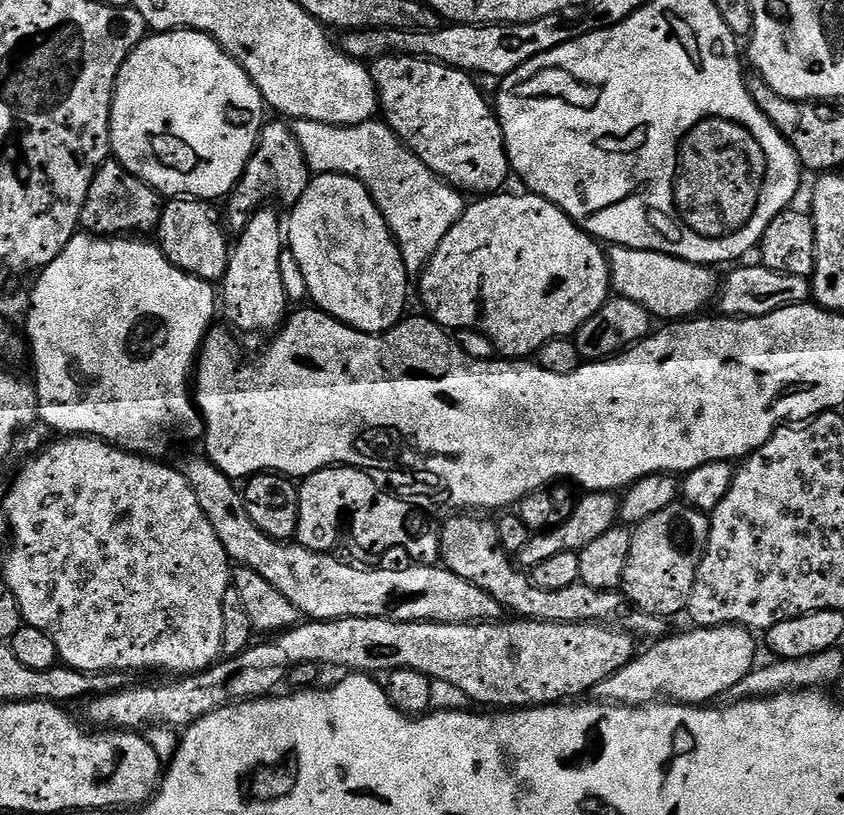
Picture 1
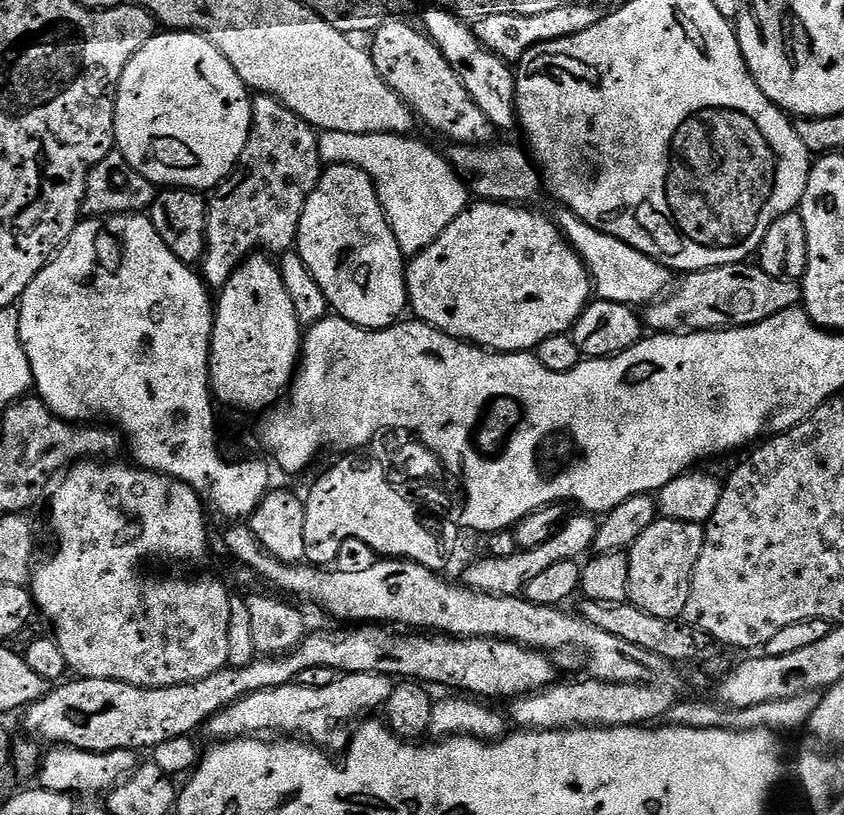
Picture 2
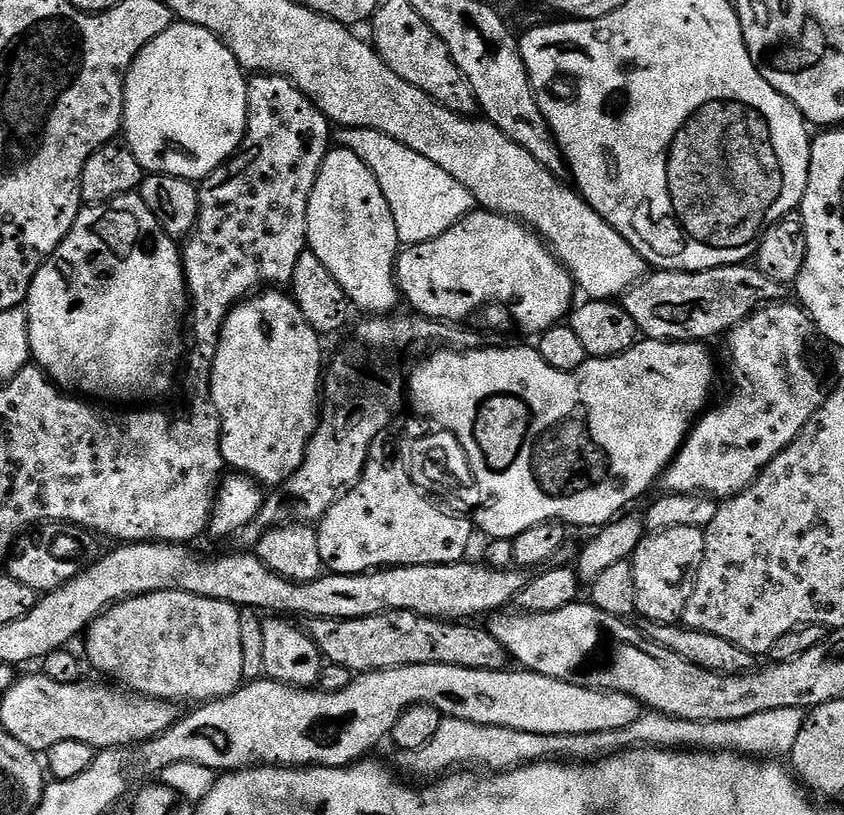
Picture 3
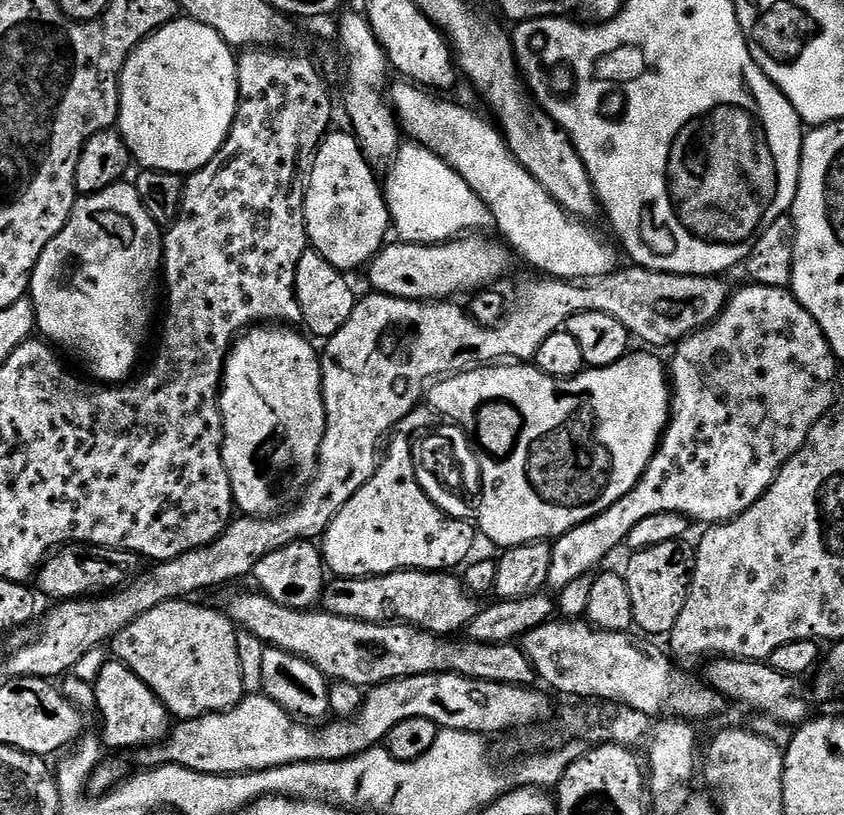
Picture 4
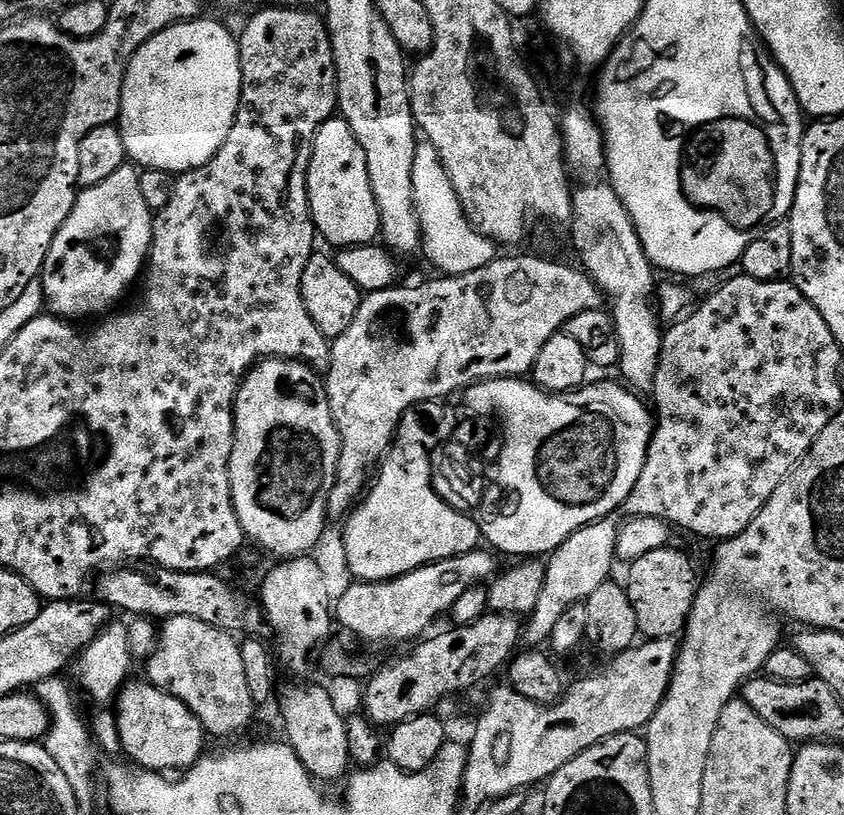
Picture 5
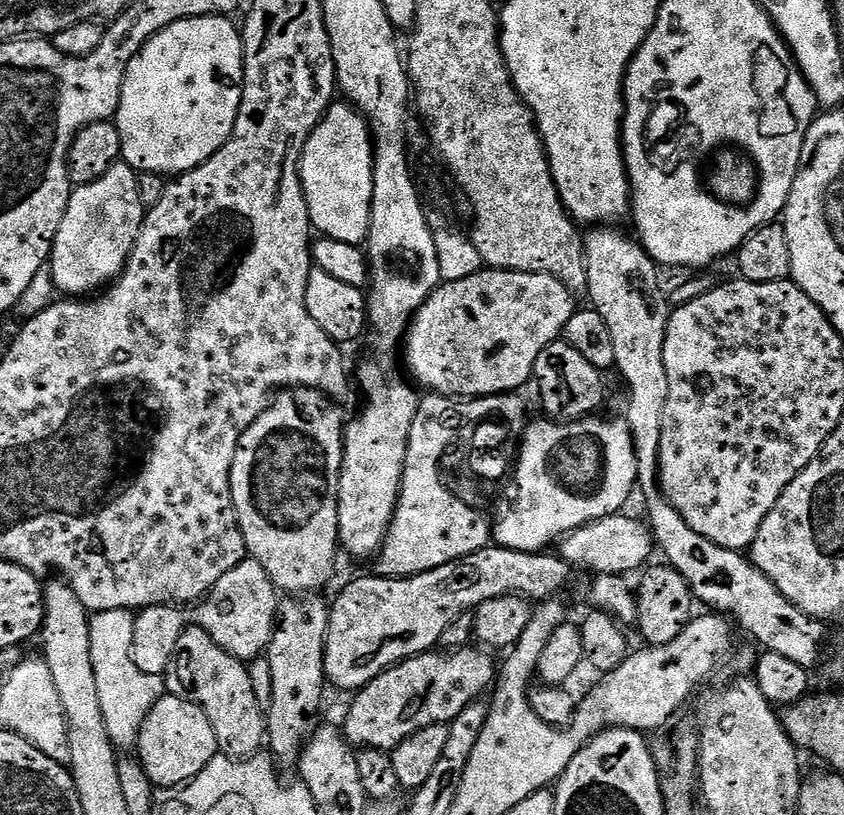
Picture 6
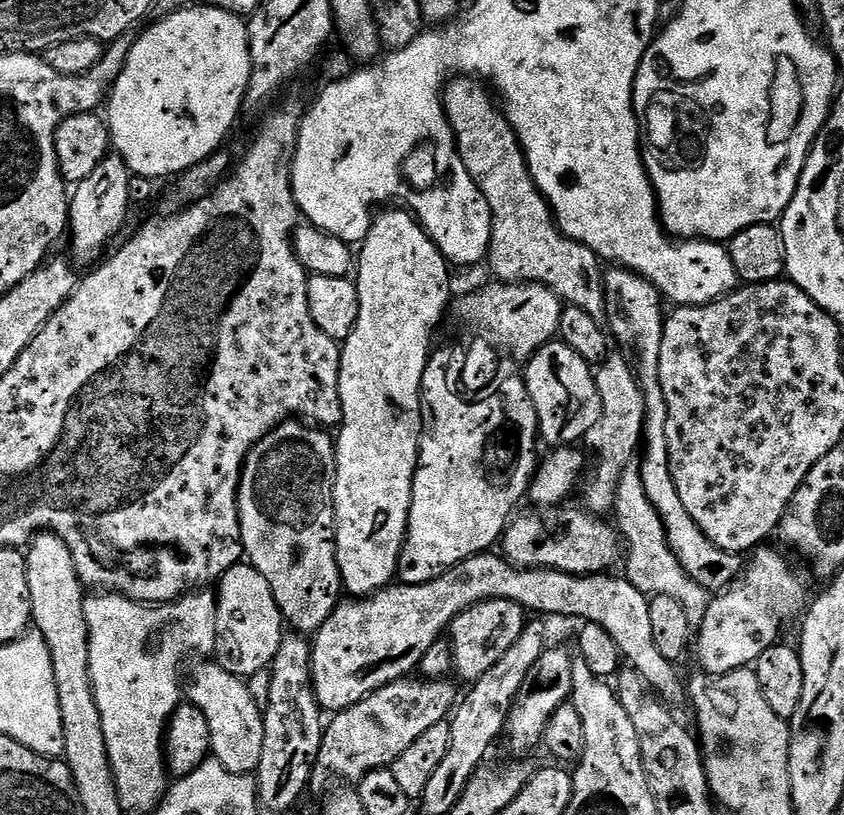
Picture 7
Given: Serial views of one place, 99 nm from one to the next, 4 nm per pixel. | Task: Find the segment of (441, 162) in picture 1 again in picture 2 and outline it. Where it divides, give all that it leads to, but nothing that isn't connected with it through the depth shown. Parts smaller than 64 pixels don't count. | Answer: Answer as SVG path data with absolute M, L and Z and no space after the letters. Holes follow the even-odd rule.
M404 18L388 20L371 37L370 51L378 74L382 74L390 90L397 92L419 119L420 116L424 119L426 127L453 140L453 145L480 146L491 141L494 135L492 124L486 114L482 114L474 98L470 98L460 76L454 74L450 62L446 62L442 50L438 50L436 43L417 25L416 29L406 21Z

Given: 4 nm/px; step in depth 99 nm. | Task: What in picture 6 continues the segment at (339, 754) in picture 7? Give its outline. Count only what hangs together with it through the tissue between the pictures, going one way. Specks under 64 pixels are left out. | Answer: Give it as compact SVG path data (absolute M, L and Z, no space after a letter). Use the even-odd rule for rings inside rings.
M480 646L458 648L449 652L433 650L395 664L393 668L387 668L385 672L378 674L378 678L374 678L351 697L353 700L348 708L348 717L345 718L344 724L342 723L342 731L348 743L361 749L391 750L397 748L407 736L426 726L451 724L467 704L481 699L484 694L482 692L486 692L497 677L498 664L495 664L487 654L489 655Z

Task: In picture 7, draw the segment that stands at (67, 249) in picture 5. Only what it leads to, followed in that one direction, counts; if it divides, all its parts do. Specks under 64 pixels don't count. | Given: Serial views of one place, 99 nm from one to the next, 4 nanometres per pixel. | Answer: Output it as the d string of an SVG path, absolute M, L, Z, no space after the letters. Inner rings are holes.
M110 154L81 184L75 185L70 196L68 218L72 248L84 260L92 260L116 235L130 211L130 173L126 162L118 155Z

